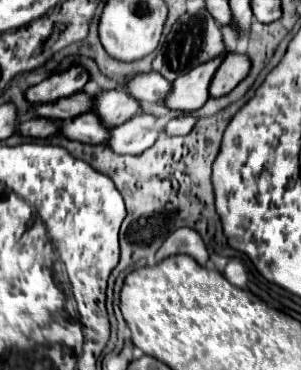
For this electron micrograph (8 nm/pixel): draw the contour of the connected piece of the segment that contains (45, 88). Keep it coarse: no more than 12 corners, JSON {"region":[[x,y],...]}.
{"region":[[83,65],[43,79],[27,89],[33,105],[55,103],[89,81]]}

